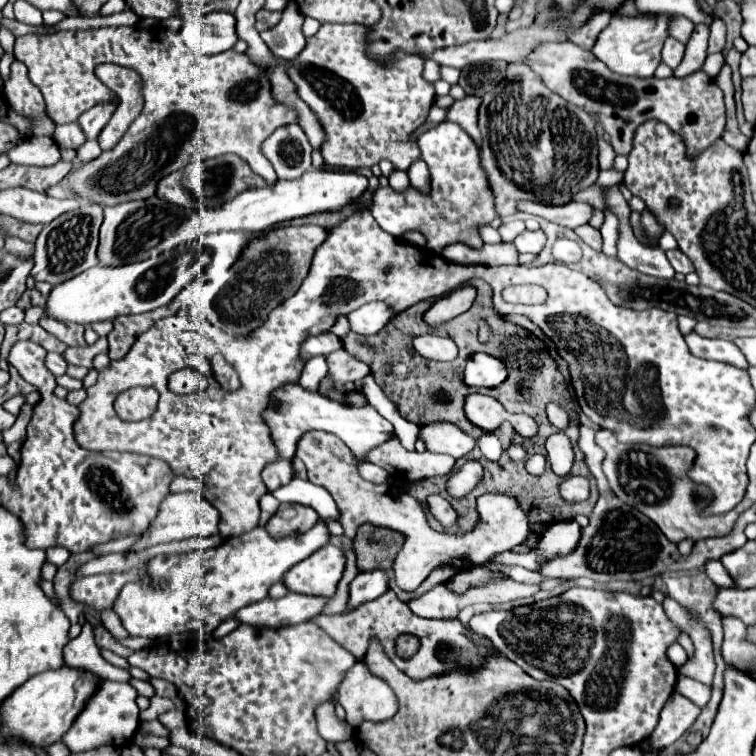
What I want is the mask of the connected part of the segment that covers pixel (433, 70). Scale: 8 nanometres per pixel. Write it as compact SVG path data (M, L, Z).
M427 60L425 62L425 80L437 82L441 78L441 66L435 60Z

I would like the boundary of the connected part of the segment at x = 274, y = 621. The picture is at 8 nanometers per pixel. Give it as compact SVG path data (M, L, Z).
M287 592L283 598L263 598L261 602L249 604L237 612L241 624L263 626L263 628L281 628L289 624L301 624L319 616L329 598L323 596L305 596L297 592Z

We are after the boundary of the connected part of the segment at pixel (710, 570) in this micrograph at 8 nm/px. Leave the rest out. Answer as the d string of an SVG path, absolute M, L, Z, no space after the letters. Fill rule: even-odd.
M711 560L711 564L707 564L705 572L719 588L735 588L737 586L735 580L729 576L729 572L725 570L725 566L719 560Z

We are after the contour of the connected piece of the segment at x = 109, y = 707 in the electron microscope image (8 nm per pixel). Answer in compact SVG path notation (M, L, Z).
M101 680L97 692L93 698L87 702L85 710L77 716L75 724L71 730L61 738L71 752L85 752L103 744L111 746L123 746L131 742L137 726L139 726L139 708L137 708L137 692L131 684L121 684L121 682L111 682L111 680Z

